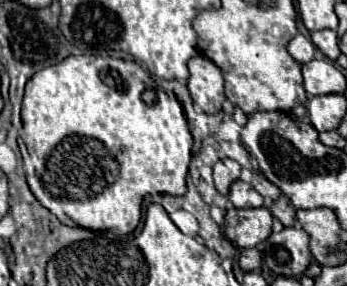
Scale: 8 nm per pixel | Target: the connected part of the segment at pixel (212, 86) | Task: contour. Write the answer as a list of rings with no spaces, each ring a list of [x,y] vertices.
[[[195,56],[189,60],[189,92],[191,98],[205,114],[217,114],[225,102],[223,92],[223,74],[221,70],[205,56]]]

